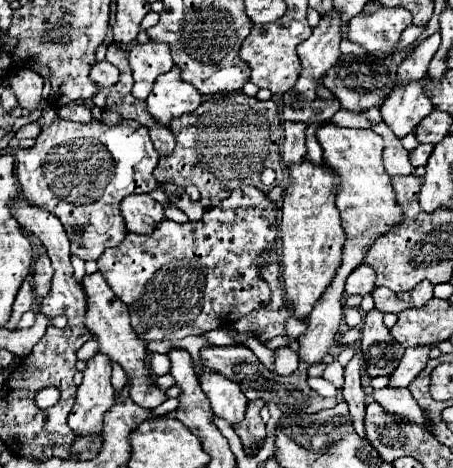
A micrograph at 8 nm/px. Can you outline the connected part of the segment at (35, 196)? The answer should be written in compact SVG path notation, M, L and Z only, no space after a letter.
M56 119L42 129L32 149L16 151L16 177L26 201L54 213L68 235L76 229L82 231L80 247L72 247L72 255L90 261L98 259L104 249L122 243L126 237L120 213L122 199L160 187L152 175L160 155L146 133L146 127L134 120L106 125L100 121L74 123Z

